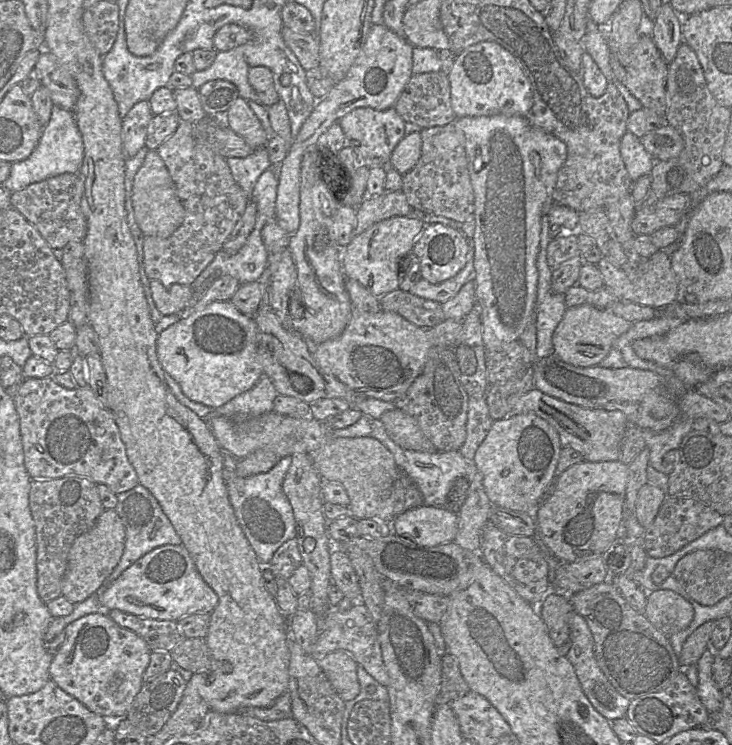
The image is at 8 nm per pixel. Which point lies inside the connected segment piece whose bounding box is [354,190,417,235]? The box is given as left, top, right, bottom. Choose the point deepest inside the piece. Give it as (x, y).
(374, 208)

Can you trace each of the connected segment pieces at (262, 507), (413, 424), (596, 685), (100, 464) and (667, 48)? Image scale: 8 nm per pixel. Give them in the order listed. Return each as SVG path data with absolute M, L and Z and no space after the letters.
M223 452L223 478L229 501L258 560L263 568L268 567L277 549L286 541L296 537L293 509L282 489L283 480L291 464L291 456L281 458L269 472L247 478L235 474L237 462L235 457Z
M394 408L383 413L379 419L389 438L403 449L436 452L433 443L424 435L415 418Z
M572 610L569 614L570 642L571 646L565 657L572 664L581 688L592 706L605 719L612 722L615 719L626 716L630 701L620 695L610 684L604 673L599 668L594 657L594 643L591 631L582 616Z
M53 376L26 378L13 400L19 415L24 464L31 480L81 476L106 485L116 495L139 484L113 414L98 401L90 387L67 389L55 382Z
M663 3L653 21L652 39L665 61L671 63L682 43L683 17L670 3Z

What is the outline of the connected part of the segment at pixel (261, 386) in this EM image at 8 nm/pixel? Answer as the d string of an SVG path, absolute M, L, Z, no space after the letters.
M165 372L164 376L174 396L206 421L216 416L223 416L234 421L261 416L273 411L273 402L278 395L271 380L263 374L250 390L236 396L221 407L211 408L190 400L170 374Z

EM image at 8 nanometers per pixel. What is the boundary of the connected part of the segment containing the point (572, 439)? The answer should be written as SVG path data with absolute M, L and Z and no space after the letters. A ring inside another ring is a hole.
M537 389L523 394L509 411L509 416L535 413L558 433L562 448L572 448L589 462L618 461L627 429L627 418L621 411L589 409L548 396Z

